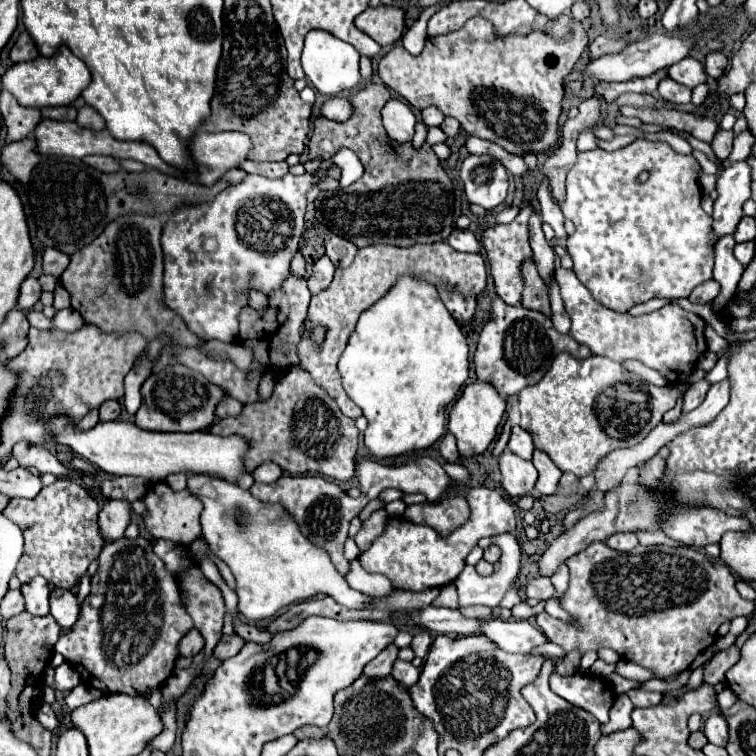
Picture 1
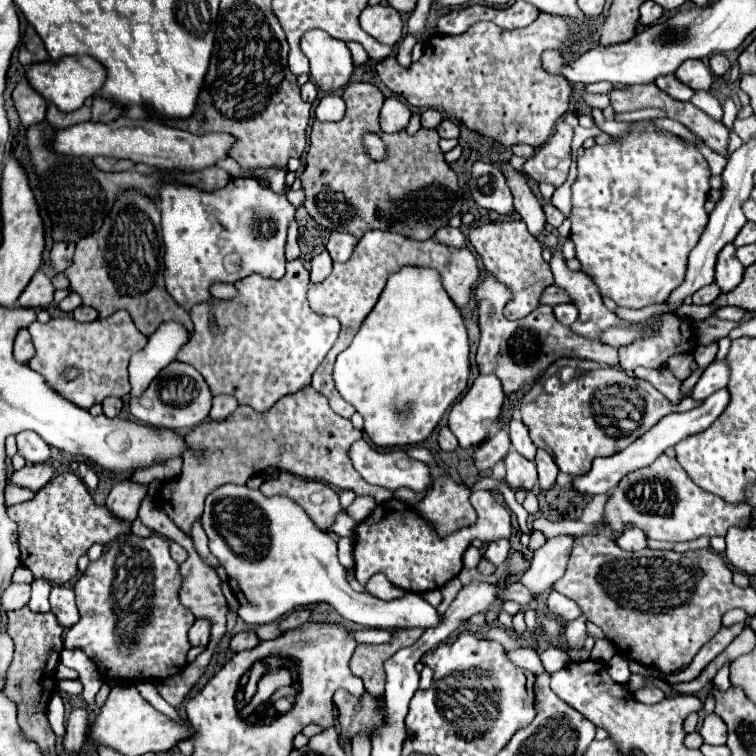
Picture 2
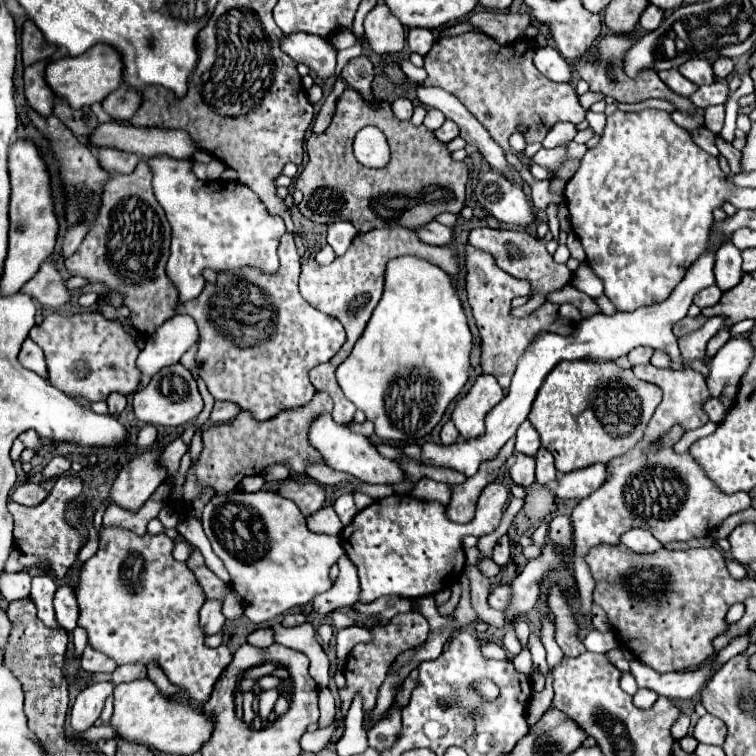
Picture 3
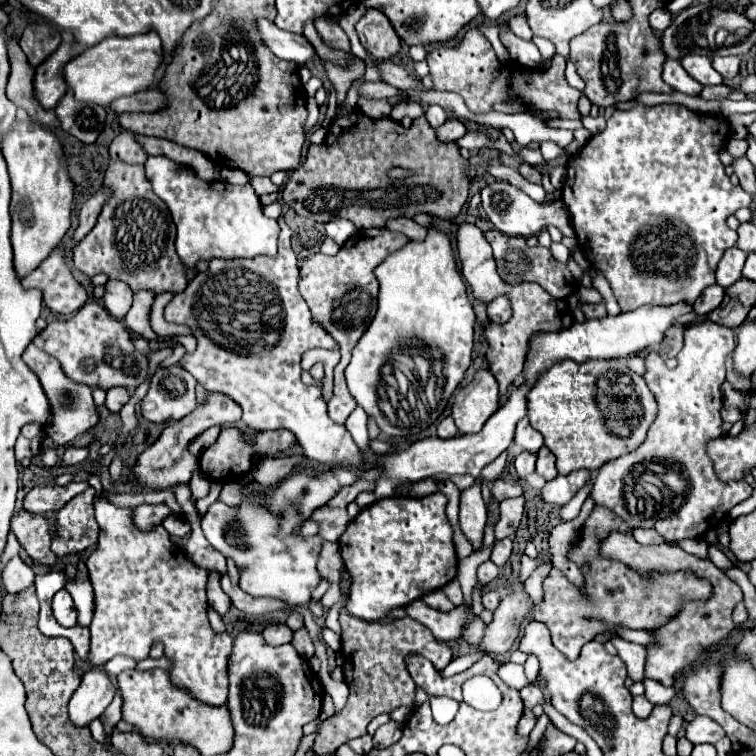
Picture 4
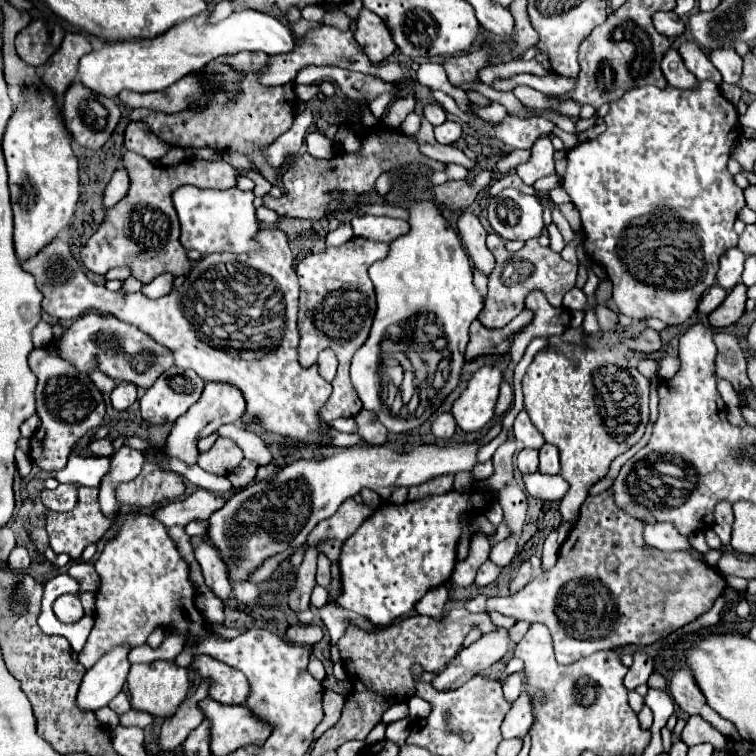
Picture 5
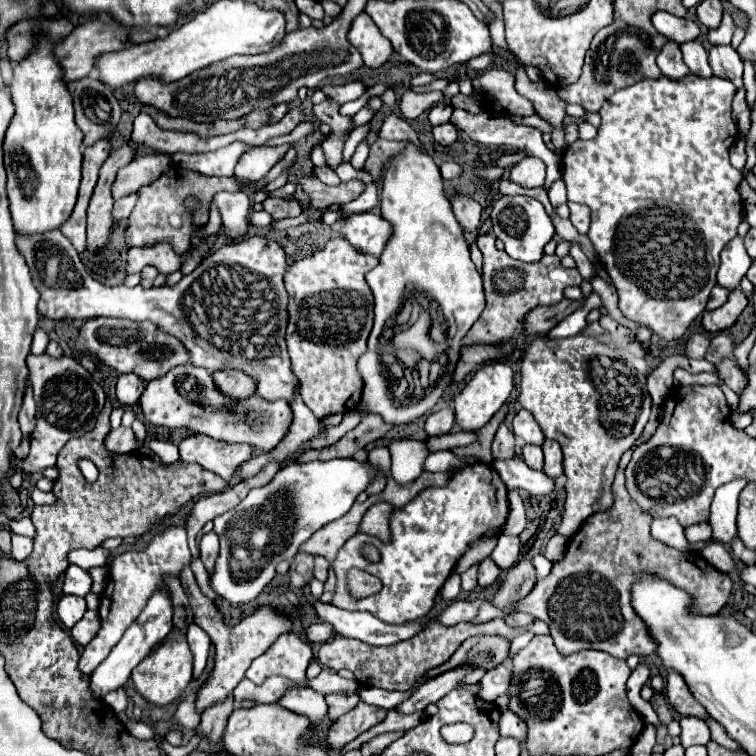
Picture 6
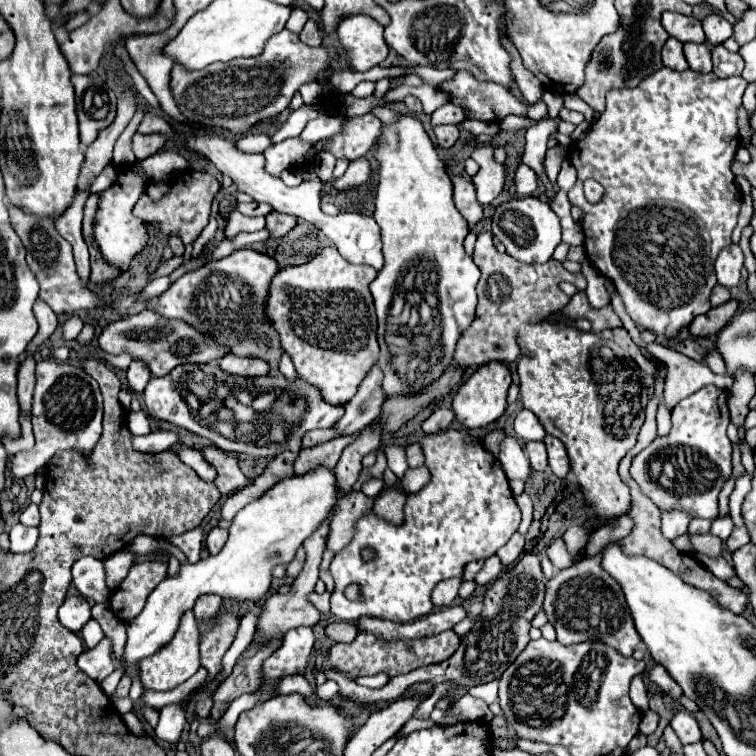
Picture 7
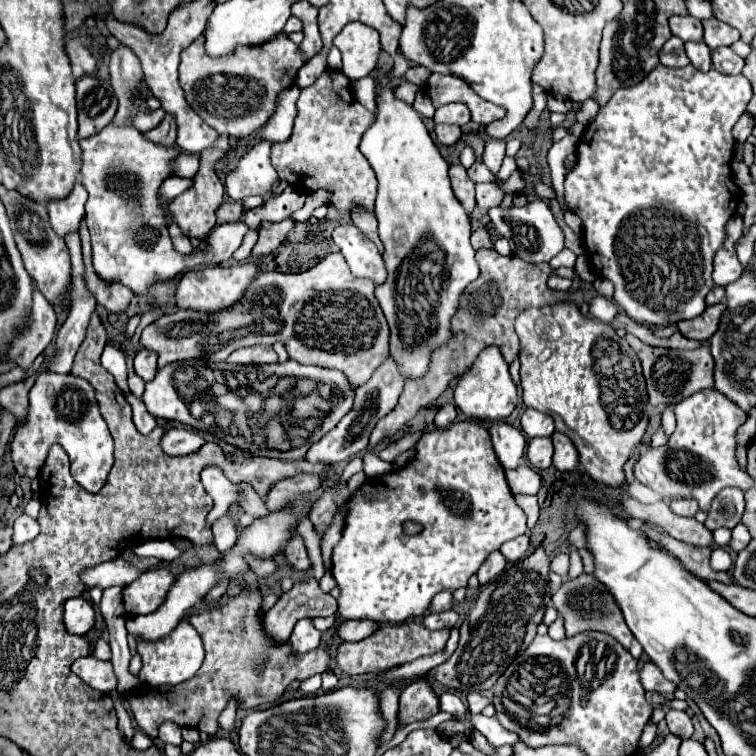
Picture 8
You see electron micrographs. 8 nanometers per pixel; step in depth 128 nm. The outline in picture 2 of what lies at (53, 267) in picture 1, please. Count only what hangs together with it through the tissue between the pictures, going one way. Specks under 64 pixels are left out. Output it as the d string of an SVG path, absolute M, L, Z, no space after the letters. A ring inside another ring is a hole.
M54 244L50 250L50 260L56 272L64 272L72 264L74 244Z

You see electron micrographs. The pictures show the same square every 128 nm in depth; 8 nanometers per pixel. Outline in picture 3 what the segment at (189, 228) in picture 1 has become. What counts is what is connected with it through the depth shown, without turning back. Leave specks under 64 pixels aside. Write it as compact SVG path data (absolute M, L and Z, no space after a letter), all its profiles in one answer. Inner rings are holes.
M162 156L162 160L146 160L154 174L154 192L160 202L160 206L166 212L166 218L172 228L172 244L170 244L170 258L166 266L166 274L172 280L172 284L178 290L180 302L194 300L204 290L204 276L202 270L210 268L214 272L238 272L246 266L260 268L266 274L276 274L280 268L278 262L278 246L282 234L286 234L284 220L280 216L274 216L266 210L262 200L240 182L204 182L198 180L190 170L190 160L170 160L168 156Z

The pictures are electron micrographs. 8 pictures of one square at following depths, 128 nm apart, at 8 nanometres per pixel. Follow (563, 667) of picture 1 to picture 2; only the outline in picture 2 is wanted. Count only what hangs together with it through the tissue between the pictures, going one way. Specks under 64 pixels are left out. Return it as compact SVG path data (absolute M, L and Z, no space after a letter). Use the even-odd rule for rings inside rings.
M580 616L576 620L572 620L568 626L566 626L566 648L568 650L580 650L584 646L584 640L586 640L586 618Z

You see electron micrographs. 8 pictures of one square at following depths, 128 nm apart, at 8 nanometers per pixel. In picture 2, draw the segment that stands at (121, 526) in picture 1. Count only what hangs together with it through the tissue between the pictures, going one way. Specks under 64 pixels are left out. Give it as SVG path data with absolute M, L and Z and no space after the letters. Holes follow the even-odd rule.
M124 480L118 482L108 494L106 508L110 508L110 512L114 512L116 518L122 518L122 522L132 522L136 518L142 496L146 496L146 486Z

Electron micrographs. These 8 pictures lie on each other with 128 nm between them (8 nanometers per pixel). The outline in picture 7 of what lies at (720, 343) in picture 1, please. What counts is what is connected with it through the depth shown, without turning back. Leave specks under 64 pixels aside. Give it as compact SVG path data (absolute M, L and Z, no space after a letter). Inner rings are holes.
M730 244L726 246L726 250L722 250L716 258L716 276L718 276L718 284L726 286L726 288L734 288L740 282L740 272L744 266L744 254L740 250L738 244Z

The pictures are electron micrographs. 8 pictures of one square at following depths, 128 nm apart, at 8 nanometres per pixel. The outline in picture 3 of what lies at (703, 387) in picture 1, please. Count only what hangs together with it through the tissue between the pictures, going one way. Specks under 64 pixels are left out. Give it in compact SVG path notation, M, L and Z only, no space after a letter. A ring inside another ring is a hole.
M730 338L708 364L710 374L706 378L706 386L710 396L716 398L726 386L736 386L746 364L750 364L750 356L752 348L746 338Z

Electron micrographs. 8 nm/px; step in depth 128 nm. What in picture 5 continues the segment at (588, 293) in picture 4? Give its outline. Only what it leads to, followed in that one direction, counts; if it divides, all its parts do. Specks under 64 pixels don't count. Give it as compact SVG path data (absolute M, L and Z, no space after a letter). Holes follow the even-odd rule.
M572 288L572 290L564 296L564 306L566 306L568 310L584 310L584 308L586 308L586 302L588 302L588 298L586 298L584 290L580 290L580 288Z

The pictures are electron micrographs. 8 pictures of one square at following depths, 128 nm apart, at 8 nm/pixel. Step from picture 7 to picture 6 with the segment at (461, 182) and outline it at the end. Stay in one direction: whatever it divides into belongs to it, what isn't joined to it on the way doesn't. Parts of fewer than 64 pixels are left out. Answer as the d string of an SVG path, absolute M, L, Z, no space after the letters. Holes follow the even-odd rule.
M454 196L452 198L452 210L454 210L454 216L460 222L460 226L468 234L476 234L476 230L480 226L482 206L470 196Z

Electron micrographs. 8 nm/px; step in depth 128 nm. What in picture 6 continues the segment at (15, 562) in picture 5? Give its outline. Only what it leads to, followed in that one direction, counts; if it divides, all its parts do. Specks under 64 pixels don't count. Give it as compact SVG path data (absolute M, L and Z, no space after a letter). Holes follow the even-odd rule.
M12 536L12 558L14 560L26 560L32 552L32 538L26 536Z

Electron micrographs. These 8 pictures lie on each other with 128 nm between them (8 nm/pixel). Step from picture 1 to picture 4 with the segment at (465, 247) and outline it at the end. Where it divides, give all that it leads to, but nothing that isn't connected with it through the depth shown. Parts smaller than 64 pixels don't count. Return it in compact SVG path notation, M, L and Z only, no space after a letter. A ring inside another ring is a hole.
M398 218L398 220L390 220L390 224L386 224L386 228L390 230L396 230L396 232L402 232L406 234L410 240L424 240L428 236L428 228L426 226L420 226L416 224L414 220L410 218Z

